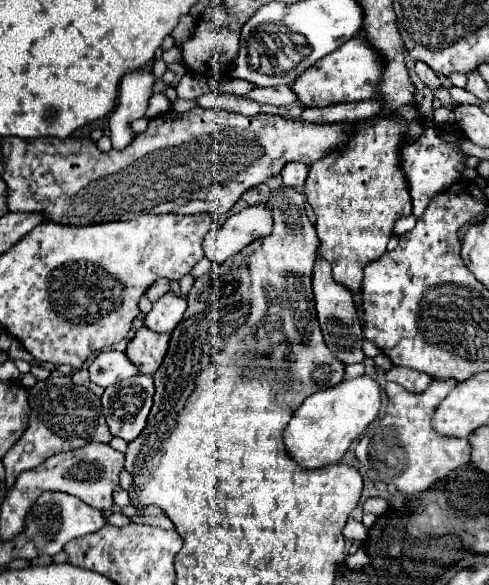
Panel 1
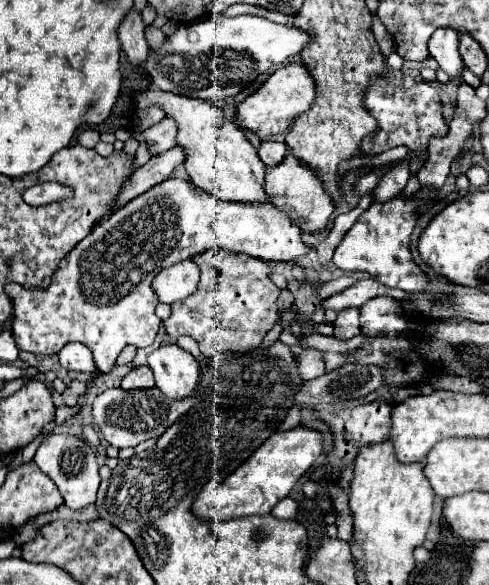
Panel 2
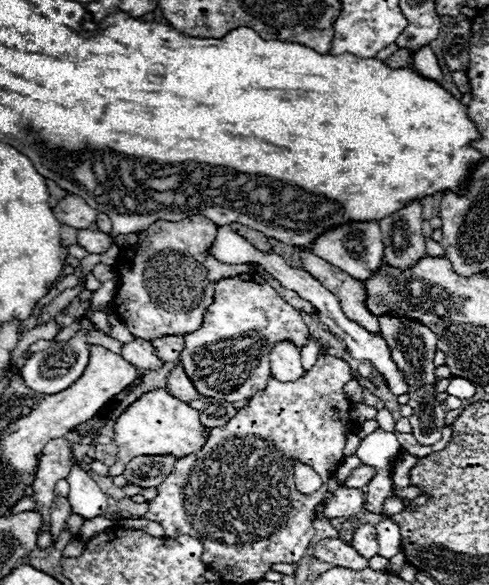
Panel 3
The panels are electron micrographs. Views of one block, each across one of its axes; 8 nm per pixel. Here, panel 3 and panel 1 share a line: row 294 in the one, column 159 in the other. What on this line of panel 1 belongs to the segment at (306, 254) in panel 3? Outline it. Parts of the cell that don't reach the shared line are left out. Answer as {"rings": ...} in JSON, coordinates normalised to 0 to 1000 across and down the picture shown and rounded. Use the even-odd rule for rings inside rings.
{"rings":[[[294,557],[278,568],[274,581],[262,588],[258,609],[274,626],[286,629],[290,639],[315,639],[335,615],[335,605],[344,598],[344,581],[348,574],[319,574],[319,568],[307,568]]]}

